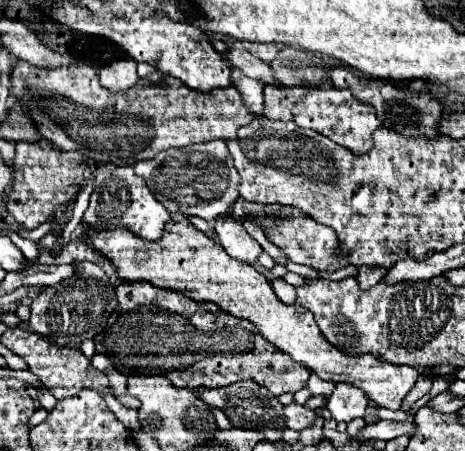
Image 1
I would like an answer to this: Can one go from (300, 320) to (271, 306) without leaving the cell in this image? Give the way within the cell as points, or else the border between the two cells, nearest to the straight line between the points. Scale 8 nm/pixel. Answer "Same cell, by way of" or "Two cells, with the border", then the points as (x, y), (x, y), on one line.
Same cell, by way of (285, 319)

